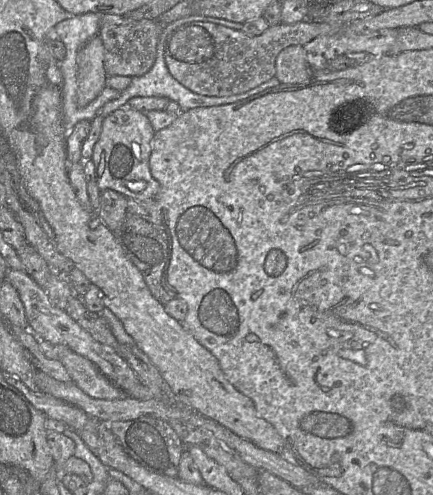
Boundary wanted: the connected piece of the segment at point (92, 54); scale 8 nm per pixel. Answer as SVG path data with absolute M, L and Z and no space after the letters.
M99 35L86 43L78 53L77 105L86 107L107 86L104 67L104 45Z

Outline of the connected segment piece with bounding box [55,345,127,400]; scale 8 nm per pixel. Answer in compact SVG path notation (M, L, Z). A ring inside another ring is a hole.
M55 345L55 350L58 360L69 373L71 381L90 397L114 400L127 396L87 358L75 353L67 346Z

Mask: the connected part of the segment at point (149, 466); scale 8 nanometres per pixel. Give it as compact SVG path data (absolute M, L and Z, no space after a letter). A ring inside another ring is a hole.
M140 417L130 421L114 421L108 426L123 449L142 467L156 474L178 477L184 443L168 422L158 418Z

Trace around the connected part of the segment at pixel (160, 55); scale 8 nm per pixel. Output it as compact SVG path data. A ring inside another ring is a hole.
M159 41L157 45L157 55L156 55L155 63L153 67L150 69L150 71L148 71L143 76L132 77L132 81L130 85L120 93L117 99L106 103L99 110L99 115L105 118L117 109L128 108L127 106L128 101L134 97L164 97L169 99L170 101L174 101L178 103L182 111L187 111L198 107L211 107L211 106L235 103L237 101L240 101L240 99L244 100L247 97L256 95L257 93L260 93L268 88L278 86L279 84L280 81L274 76L269 81L266 81L260 84L259 86L251 90L248 90L247 92L235 94L231 96L213 97L213 96L205 96L194 93L185 86L183 86L181 83L179 83L170 74L164 59L164 41Z

